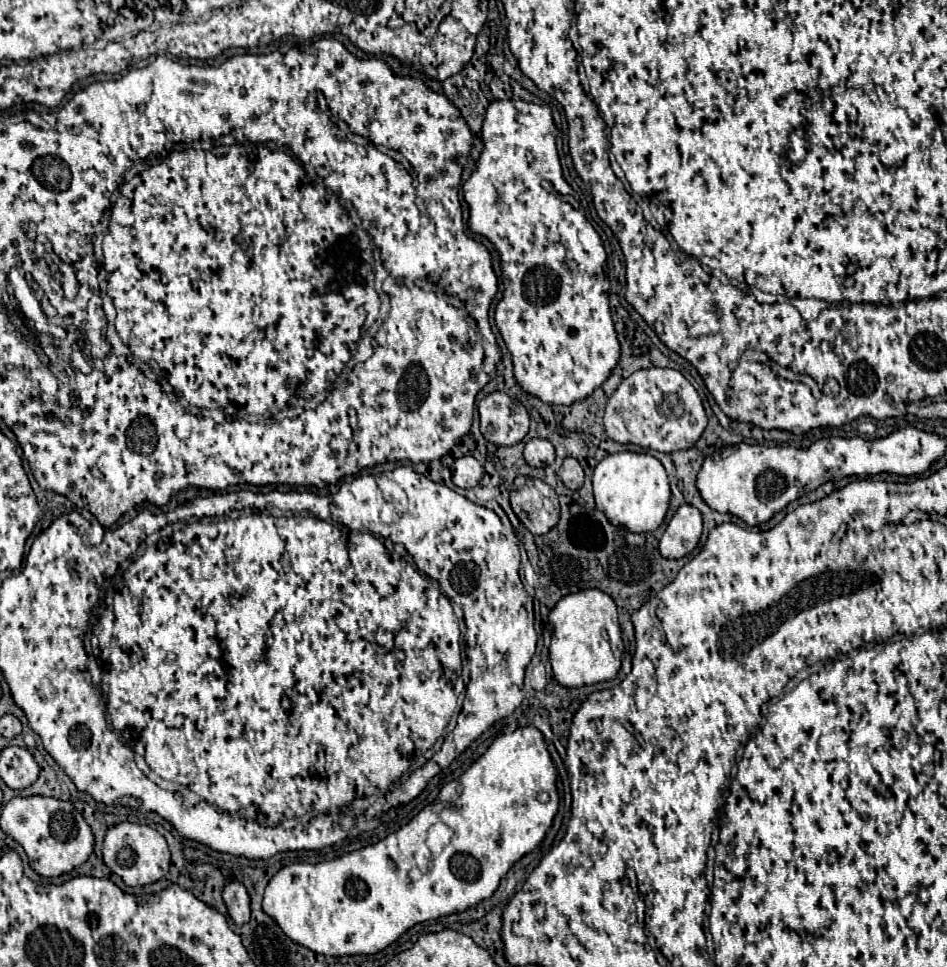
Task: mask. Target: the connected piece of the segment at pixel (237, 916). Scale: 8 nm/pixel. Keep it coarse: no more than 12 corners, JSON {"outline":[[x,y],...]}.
{"outline":[[237,880],[227,882],[223,900],[237,926],[251,916],[249,894]]}

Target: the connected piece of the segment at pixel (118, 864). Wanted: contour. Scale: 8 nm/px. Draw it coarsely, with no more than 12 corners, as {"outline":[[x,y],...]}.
{"outline":[[143,824],[107,830],[103,862],[127,886],[169,872],[165,838]]}

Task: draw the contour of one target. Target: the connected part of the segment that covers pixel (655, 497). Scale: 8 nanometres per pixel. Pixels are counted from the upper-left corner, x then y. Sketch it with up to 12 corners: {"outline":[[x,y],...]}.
{"outline":[[651,454],[605,456],[595,504],[613,526],[657,530],[669,478]]}

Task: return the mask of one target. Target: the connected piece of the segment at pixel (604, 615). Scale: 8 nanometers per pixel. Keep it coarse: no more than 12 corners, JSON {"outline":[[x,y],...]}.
{"outline":[[601,590],[551,610],[549,658],[561,686],[611,680],[623,652],[617,608]]}

